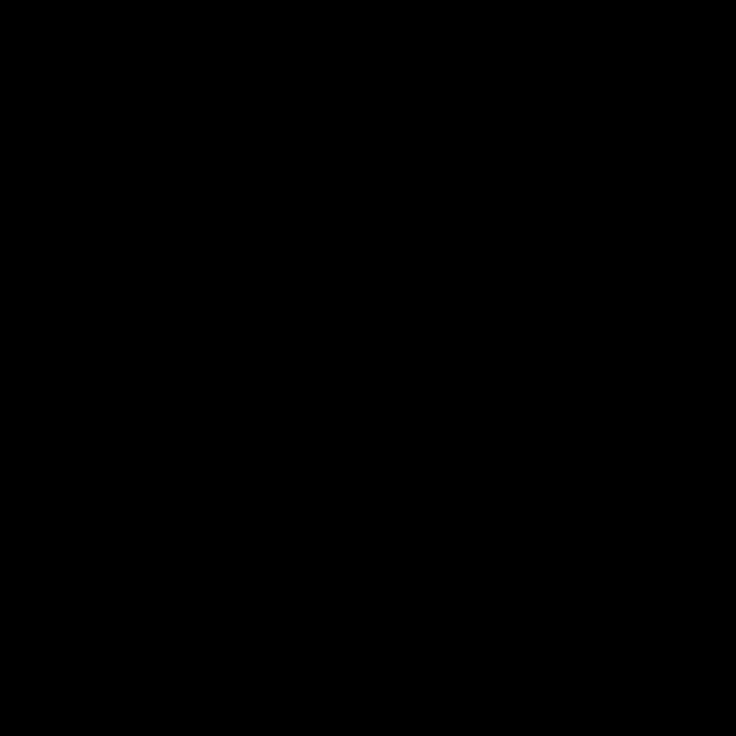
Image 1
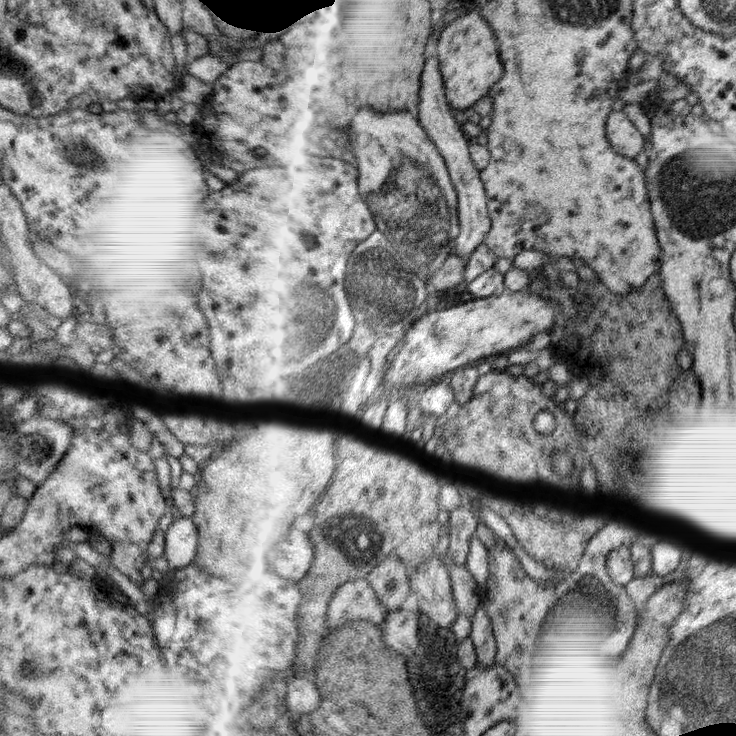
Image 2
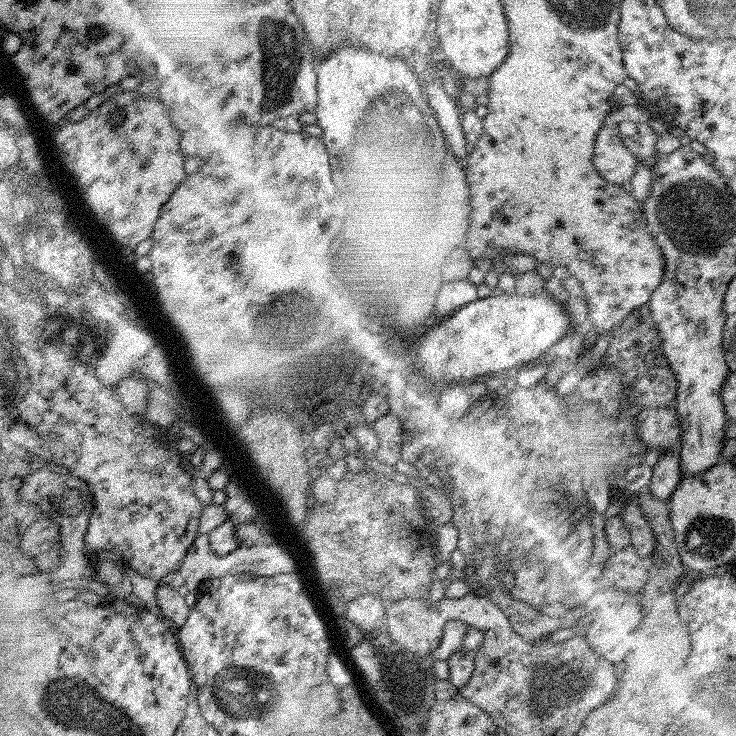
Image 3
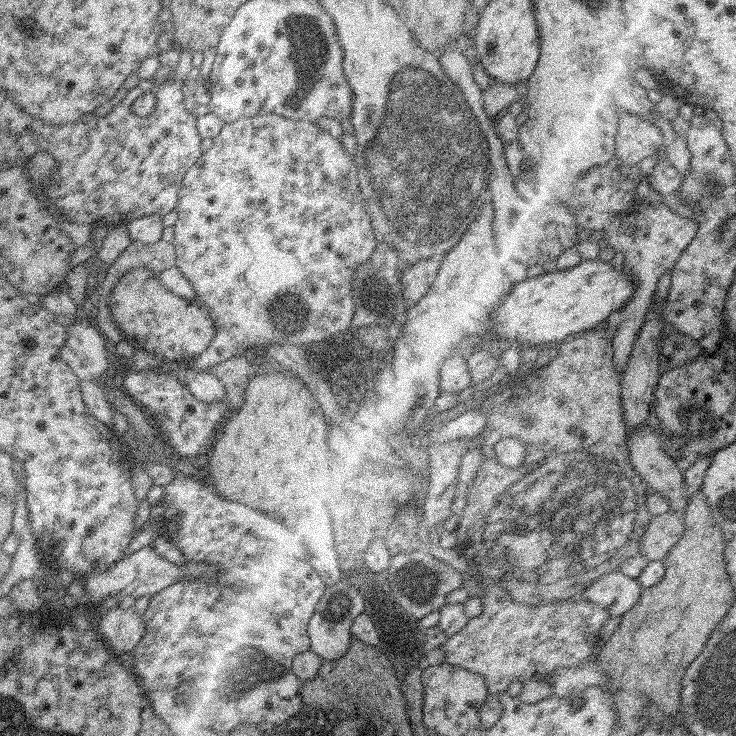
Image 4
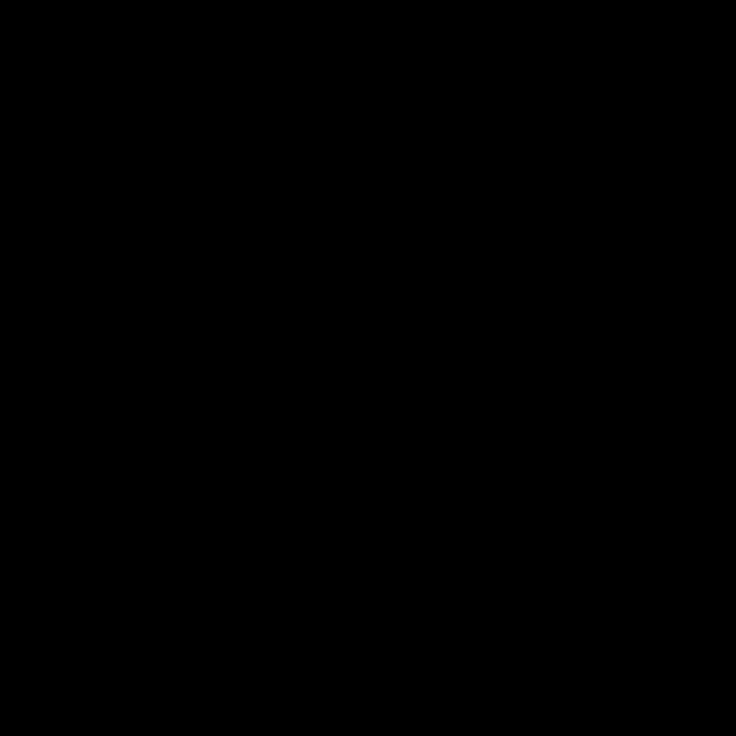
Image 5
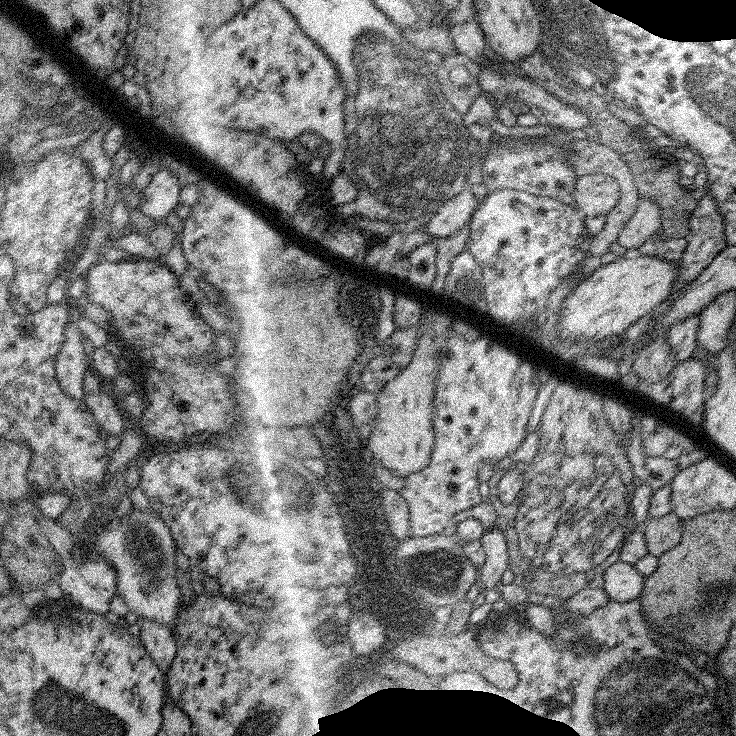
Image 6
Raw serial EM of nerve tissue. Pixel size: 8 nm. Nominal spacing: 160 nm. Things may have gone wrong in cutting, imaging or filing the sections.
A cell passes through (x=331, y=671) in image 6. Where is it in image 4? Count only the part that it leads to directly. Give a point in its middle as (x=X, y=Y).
(x=330, y=634)

